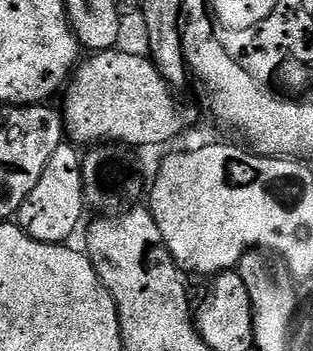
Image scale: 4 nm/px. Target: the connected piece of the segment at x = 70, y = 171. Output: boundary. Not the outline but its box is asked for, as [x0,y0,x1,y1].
[18,144,84,244]

